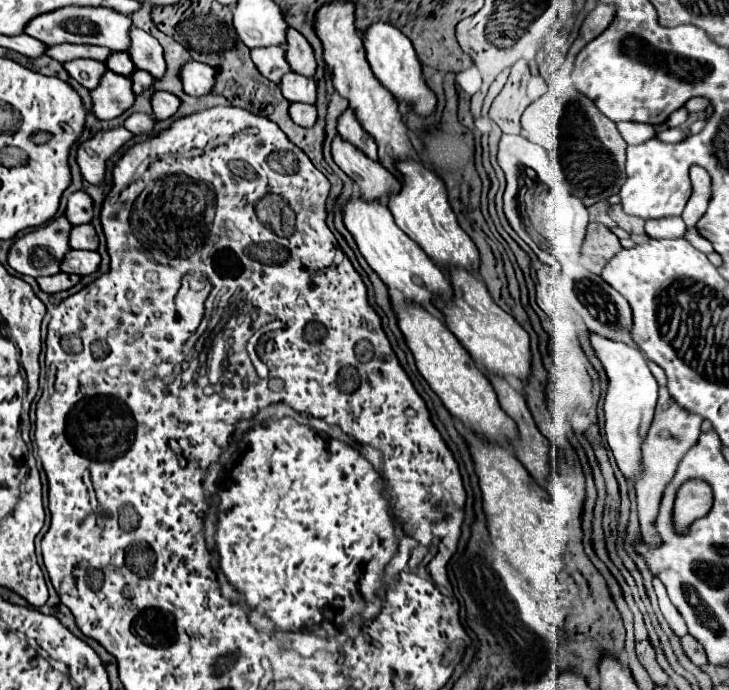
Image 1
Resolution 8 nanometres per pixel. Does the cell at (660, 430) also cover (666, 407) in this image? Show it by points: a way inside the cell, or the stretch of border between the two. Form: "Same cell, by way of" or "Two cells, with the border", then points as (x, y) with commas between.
Same cell, by way of (660, 417)

